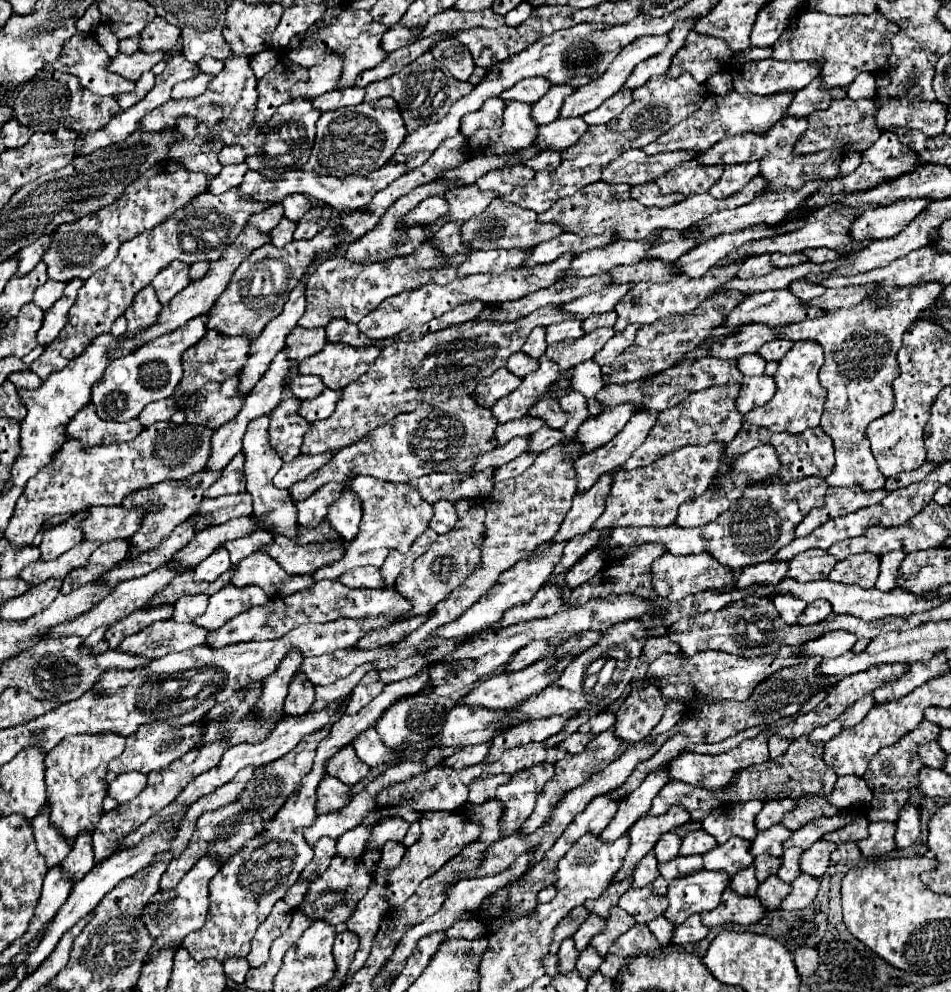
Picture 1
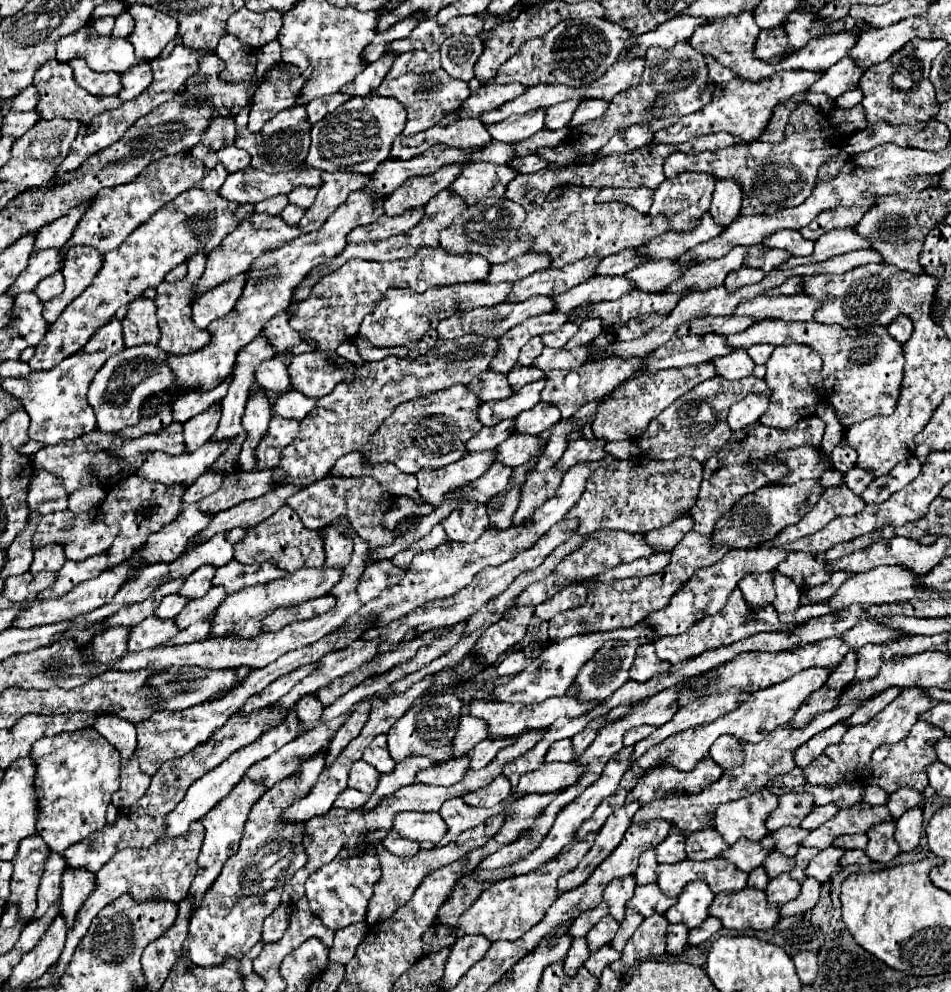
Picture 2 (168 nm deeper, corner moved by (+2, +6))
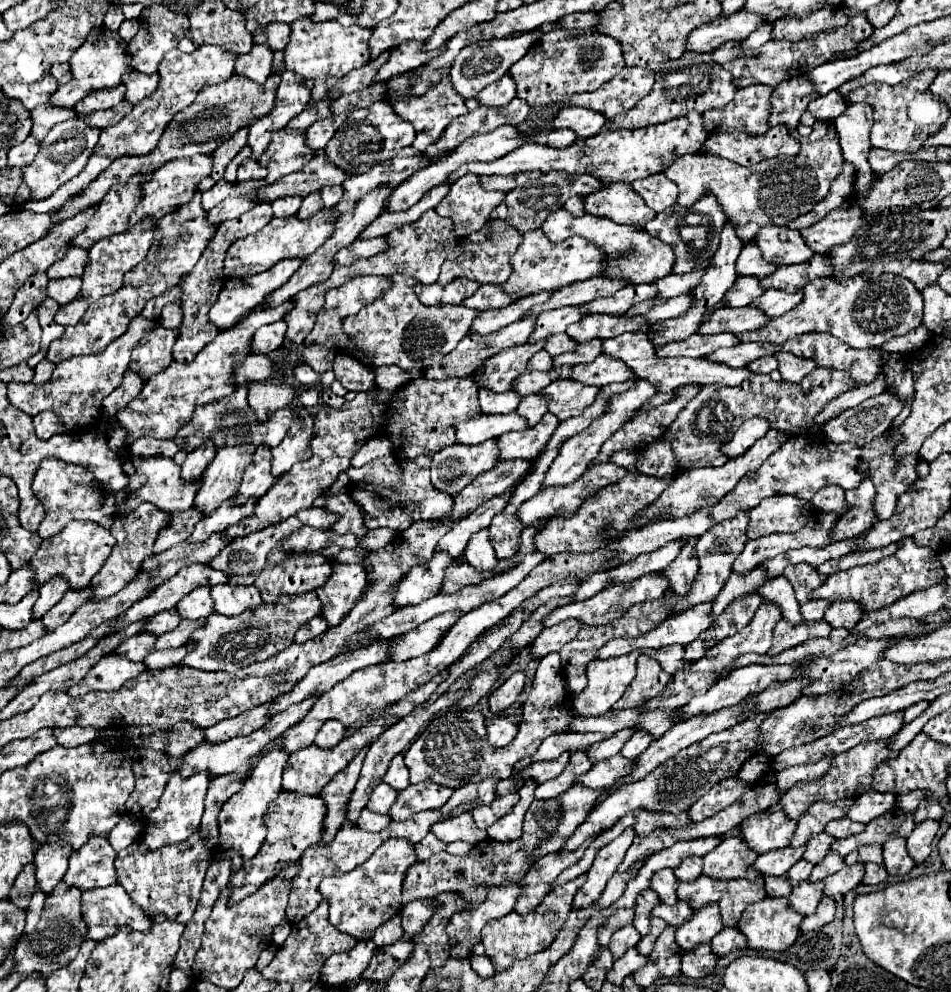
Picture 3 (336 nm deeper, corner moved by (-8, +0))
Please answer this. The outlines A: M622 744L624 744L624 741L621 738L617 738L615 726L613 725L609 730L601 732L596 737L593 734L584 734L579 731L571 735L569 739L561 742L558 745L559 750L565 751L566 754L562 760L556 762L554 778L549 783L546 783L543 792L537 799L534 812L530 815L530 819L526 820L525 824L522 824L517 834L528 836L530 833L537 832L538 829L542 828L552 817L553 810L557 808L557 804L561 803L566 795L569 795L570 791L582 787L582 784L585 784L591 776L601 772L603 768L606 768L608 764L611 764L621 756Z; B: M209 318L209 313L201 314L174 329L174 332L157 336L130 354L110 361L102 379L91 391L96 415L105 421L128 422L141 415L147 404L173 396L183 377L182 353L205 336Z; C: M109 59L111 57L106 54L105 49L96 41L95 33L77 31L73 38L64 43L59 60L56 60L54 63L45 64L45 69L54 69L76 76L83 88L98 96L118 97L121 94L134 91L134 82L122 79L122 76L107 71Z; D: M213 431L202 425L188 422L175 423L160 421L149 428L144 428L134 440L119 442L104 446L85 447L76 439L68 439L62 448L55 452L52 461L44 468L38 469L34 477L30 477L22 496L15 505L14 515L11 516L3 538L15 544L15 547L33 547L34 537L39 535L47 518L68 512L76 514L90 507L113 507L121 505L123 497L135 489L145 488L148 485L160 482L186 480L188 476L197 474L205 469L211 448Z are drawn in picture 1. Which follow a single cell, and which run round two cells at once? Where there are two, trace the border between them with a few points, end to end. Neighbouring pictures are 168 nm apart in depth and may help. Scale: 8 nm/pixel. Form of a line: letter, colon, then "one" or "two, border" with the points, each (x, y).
A: two, border (595, 737), (577, 754), (566, 754)
B: one
C: one
D: one

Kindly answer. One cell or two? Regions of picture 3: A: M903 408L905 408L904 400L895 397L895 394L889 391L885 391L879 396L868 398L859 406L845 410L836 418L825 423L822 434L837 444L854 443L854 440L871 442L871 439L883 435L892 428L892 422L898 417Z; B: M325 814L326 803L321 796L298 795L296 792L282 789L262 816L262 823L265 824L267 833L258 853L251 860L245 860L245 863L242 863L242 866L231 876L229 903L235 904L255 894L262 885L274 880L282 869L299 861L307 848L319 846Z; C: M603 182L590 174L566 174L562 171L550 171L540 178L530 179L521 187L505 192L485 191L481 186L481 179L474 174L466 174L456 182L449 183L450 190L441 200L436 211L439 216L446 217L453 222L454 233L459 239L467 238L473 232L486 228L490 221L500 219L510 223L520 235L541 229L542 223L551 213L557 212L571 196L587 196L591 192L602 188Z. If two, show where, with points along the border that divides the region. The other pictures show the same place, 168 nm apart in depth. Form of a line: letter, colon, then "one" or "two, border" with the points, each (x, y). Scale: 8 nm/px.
A: one
B: one
C: two, border (506, 194), (490, 213), (487, 222)

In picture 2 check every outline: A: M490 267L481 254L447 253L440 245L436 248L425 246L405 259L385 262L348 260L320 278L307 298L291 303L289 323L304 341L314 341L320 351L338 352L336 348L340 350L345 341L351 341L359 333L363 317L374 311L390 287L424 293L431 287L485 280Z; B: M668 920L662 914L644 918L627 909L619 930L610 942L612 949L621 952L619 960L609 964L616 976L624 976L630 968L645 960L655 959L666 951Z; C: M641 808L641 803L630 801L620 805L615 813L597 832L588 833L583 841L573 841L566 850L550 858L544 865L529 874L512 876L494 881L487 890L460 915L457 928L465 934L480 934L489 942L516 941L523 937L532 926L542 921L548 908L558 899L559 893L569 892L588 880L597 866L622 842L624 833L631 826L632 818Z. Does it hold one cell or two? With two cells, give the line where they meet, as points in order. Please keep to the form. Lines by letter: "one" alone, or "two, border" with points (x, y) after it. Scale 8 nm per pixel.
A: one
B: two, border (644, 918), (625, 941), (621, 951)
C: two, border (596, 832), (592, 845), (580, 858), (578, 864), (556, 881), (556, 888), (559, 892)

